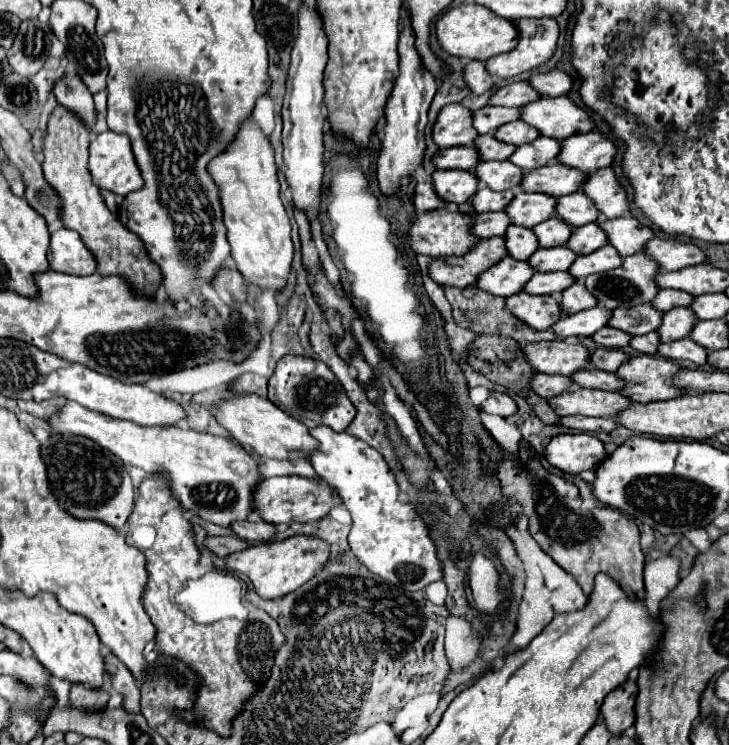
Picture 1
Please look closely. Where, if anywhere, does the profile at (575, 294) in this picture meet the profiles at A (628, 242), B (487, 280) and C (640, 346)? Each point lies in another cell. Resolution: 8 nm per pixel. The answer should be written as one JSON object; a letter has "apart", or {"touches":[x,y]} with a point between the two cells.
{"A":"apart","B":"apart","C":"apart"}

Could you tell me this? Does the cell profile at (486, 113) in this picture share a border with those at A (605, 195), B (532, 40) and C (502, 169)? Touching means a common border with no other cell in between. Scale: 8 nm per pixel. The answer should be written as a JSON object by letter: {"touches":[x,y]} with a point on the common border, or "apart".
{"A":"apart","B":"apart","C":"apart"}

